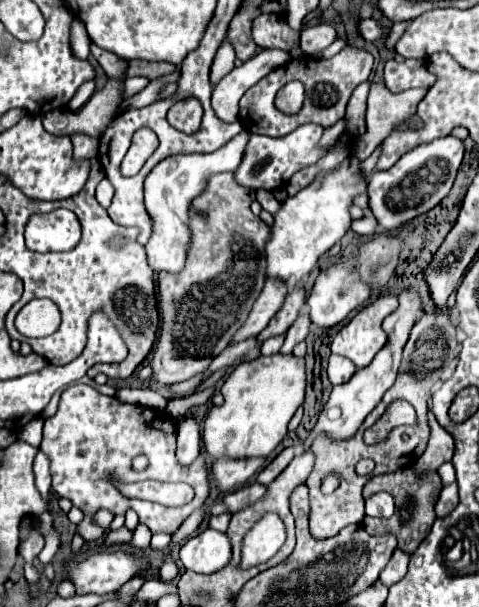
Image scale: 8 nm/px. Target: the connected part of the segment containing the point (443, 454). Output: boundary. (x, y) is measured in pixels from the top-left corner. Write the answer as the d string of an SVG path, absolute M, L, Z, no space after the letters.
M428 412L428 424L430 424L430 442L426 448L426 454L414 462L414 470L418 472L432 472L438 470L444 462L452 460L454 454L454 440L452 436L438 424L432 412Z

